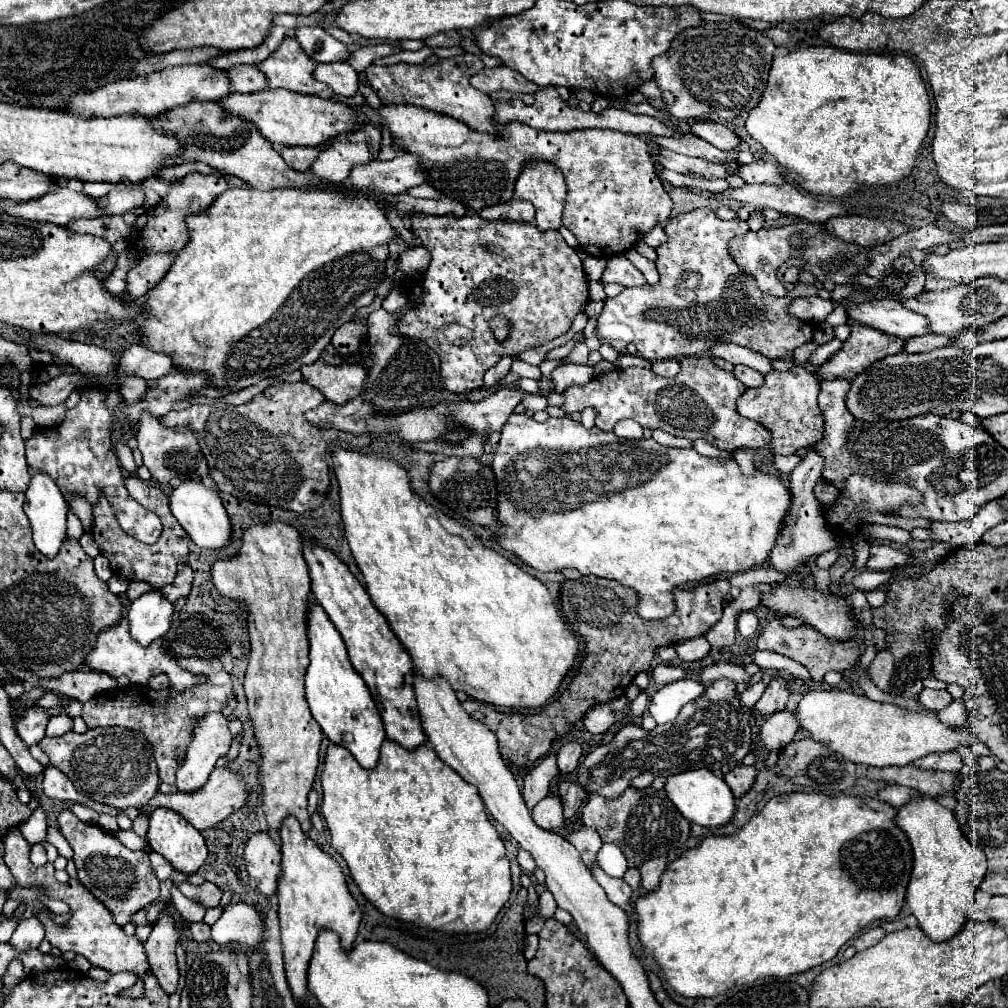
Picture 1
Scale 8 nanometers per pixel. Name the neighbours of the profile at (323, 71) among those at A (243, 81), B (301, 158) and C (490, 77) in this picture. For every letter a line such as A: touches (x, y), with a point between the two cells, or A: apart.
A: apart
B: apart
C: apart

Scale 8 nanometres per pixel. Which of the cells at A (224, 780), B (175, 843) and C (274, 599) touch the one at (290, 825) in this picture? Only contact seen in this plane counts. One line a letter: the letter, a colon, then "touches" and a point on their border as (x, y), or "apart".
A: apart
B: apart
C: touches (297, 820)

